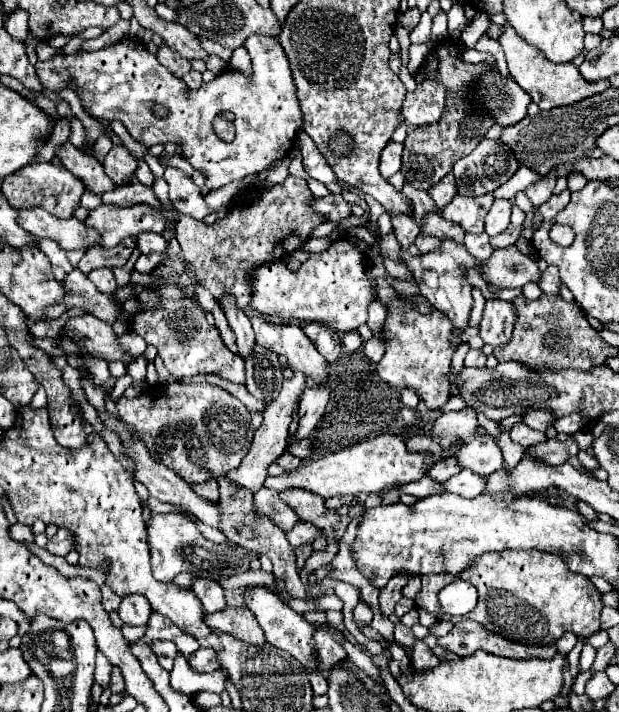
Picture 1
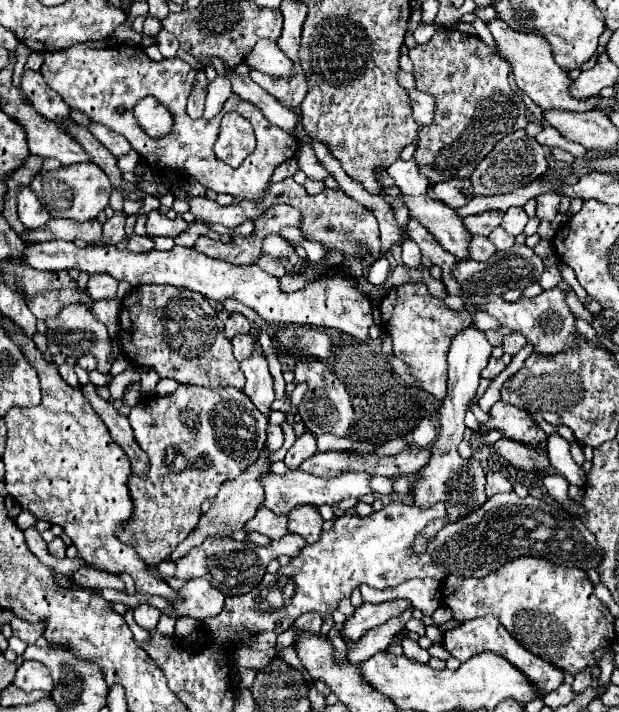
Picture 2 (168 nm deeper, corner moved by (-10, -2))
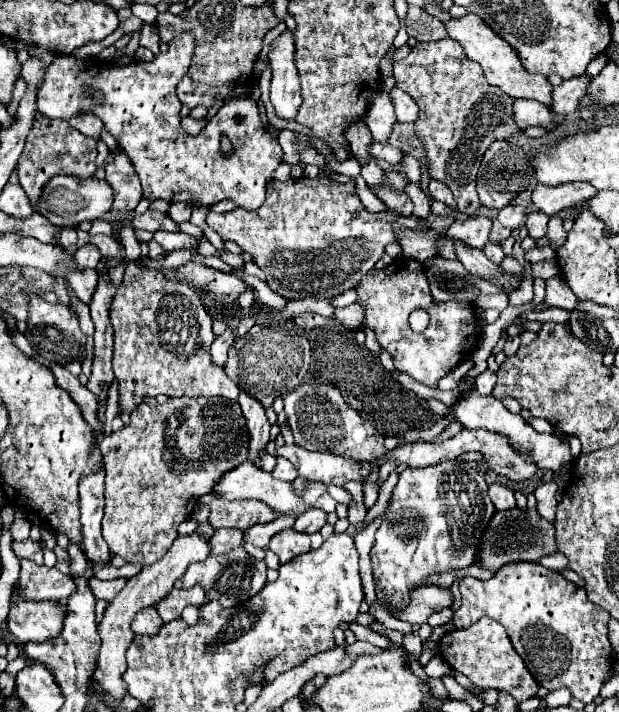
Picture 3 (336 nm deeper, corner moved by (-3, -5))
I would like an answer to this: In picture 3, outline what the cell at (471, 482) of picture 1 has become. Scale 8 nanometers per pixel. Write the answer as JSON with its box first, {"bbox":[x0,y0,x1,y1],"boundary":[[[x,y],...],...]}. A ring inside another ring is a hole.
{"bbox":[489,483,517,511],"boundary":[[[493,483],[489,487],[489,497],[493,499],[493,503],[495,503],[495,507],[499,511],[507,511],[507,509],[517,507],[517,503],[515,503],[515,491],[509,489],[509,487],[503,487],[499,483]]]}

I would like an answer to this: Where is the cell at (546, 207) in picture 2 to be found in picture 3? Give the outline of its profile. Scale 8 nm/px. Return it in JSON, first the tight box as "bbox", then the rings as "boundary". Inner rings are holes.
{"bbox":[525,211,549,239],"boundary":[[[541,211],[529,213],[529,215],[527,215],[527,221],[525,221],[525,227],[527,227],[527,231],[529,231],[529,237],[531,237],[531,239],[543,237],[543,235],[547,233],[547,221],[549,221],[549,217],[547,217],[545,213],[541,213]]]}

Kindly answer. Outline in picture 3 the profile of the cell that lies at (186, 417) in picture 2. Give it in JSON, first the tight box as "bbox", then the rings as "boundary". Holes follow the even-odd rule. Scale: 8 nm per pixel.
{"bbox":[99,397,247,567],"boundary":[[[175,397],[157,407],[139,405],[127,427],[99,443],[107,471],[103,537],[111,553],[143,567],[159,561],[177,539],[179,523],[189,519],[197,497],[211,493],[223,473],[245,461],[247,443],[245,417],[235,401]]]}

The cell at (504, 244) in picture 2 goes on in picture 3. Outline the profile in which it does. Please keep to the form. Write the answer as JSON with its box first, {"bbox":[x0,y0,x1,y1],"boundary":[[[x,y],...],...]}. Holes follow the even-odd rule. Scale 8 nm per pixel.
{"bbox":[489,219,511,243],"boundary":[[[493,219],[493,227],[491,227],[491,233],[489,233],[489,239],[495,241],[495,243],[503,243],[509,235],[511,235],[511,229],[505,229],[497,219]]]}

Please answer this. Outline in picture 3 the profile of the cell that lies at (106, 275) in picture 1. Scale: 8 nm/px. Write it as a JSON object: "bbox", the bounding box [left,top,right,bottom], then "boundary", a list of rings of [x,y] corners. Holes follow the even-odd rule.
{"bbox":[67,267,97,303],"boundary":[[[77,267],[77,269],[73,269],[73,273],[67,273],[67,283],[79,301],[89,303],[93,297],[93,289],[97,285],[97,271]]]}

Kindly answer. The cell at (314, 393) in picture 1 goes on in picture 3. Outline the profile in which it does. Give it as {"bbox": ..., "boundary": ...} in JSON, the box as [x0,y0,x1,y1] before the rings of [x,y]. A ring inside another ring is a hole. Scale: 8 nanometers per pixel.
{"bbox":[271,457,297,483],"boundary":[[[277,457],[277,465],[275,465],[275,469],[271,473],[273,473],[273,477],[277,477],[281,481],[289,481],[289,483],[297,477],[297,469],[283,457]]]}

